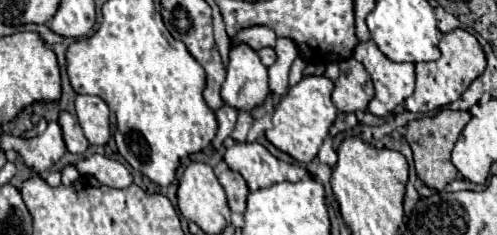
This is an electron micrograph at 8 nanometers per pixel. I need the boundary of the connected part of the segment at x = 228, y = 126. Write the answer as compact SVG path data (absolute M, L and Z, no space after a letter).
M222 106L220 110L216 110L216 118L218 118L218 130L214 140L211 142L214 151L222 147L224 140L228 138L228 134L234 130L238 110L232 108L232 106Z

